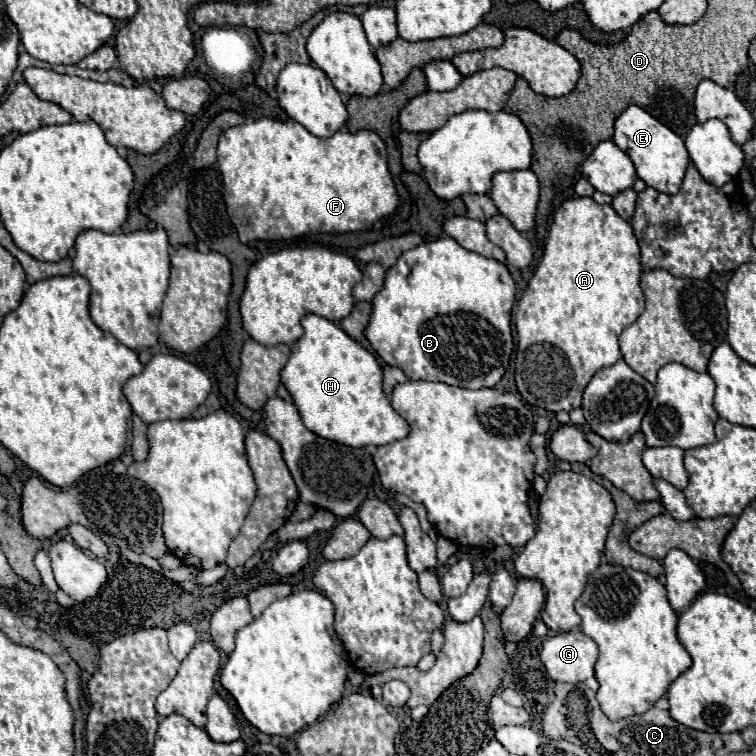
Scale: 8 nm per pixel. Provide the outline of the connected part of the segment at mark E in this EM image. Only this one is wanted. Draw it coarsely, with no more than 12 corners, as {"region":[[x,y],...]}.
{"region":[[639,106],[615,122],[613,142],[637,176],[663,194],[691,162],[681,136]]}

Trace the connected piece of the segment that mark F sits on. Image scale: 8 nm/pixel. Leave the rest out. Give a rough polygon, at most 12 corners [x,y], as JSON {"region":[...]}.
{"region":[[259,118],[217,146],[243,244],[399,206],[371,130]]}

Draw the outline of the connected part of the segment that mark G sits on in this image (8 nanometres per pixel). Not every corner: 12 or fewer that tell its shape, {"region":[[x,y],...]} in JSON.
{"region":[[579,628],[555,634],[539,652],[555,682],[593,676],[597,644]]}

